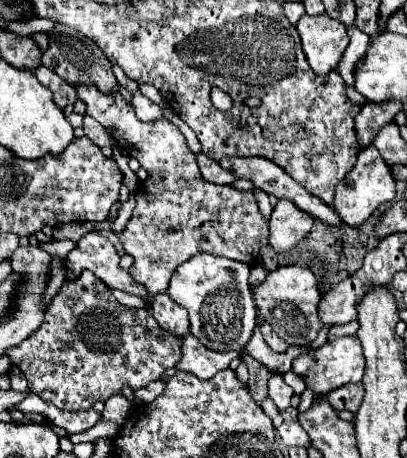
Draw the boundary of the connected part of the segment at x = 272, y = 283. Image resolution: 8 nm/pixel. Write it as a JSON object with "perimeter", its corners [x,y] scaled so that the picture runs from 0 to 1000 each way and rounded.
{"perimeter":[[[698,579],[673,592],[654,592],[654,609],[619,627],[619,648],[634,670],[634,688],[668,714],[668,723],[698,740],[708,753],[757,753],[776,740],[791,714],[781,697],[781,614],[757,583]]]}

